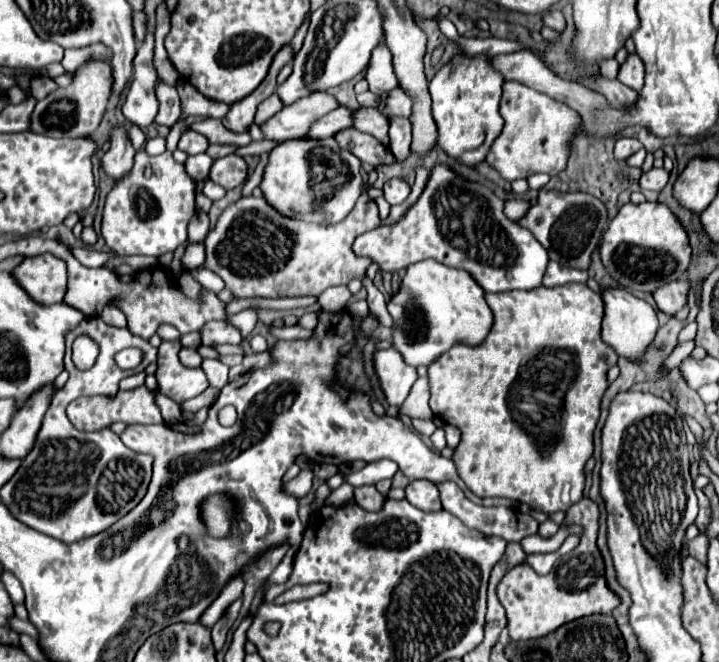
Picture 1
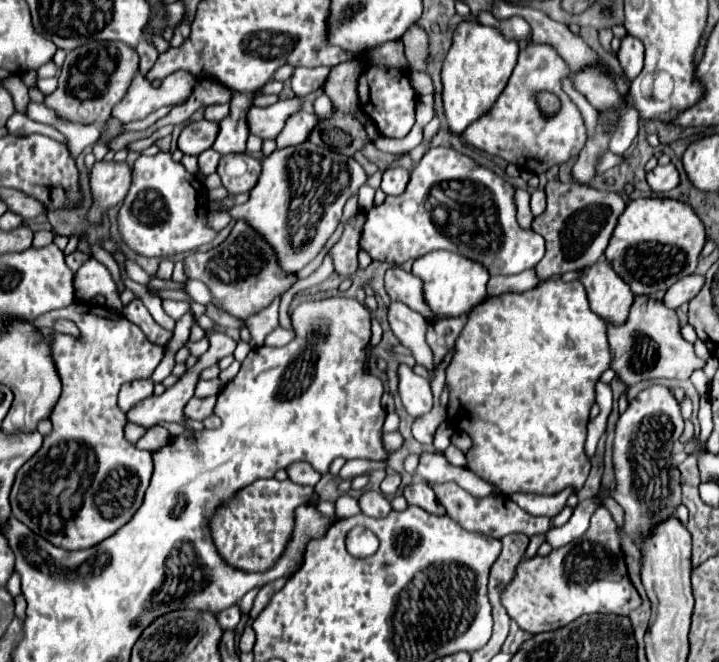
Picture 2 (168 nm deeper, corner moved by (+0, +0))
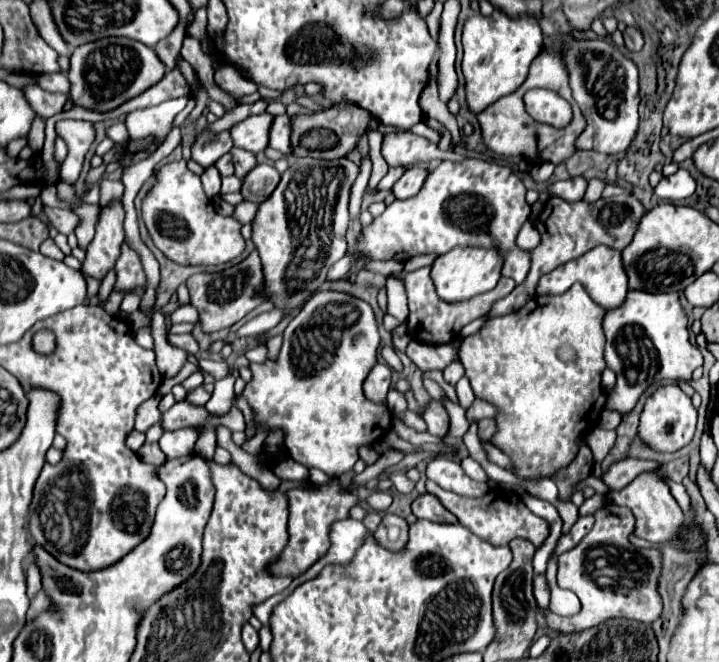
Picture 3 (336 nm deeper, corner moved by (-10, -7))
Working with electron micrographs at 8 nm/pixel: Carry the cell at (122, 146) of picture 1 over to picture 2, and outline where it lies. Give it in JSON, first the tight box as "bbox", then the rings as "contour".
{"bbox":[88,162,132,224],"contour":[[[96,162],[90,172],[90,186],[94,194],[94,204],[90,208],[88,220],[98,224],[102,212],[124,200],[132,184],[132,168],[128,162]]]}

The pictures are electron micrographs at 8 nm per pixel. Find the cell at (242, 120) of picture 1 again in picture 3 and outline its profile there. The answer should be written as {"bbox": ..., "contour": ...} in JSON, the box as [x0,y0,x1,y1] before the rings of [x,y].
{"bbox":[232,149,256,181],"contour":[[[232,149],[232,161],[236,167],[236,177],[242,181],[254,167],[256,167],[256,155],[252,155],[250,151],[240,151],[240,149]]]}

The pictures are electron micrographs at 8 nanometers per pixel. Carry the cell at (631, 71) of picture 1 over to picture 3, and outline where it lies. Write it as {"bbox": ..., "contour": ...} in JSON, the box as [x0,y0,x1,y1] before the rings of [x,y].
{"bbox":[622,27,644,51],"contour":[[[626,27],[626,31],[624,31],[622,35],[624,35],[624,43],[626,43],[628,49],[640,51],[640,49],[644,47],[644,35],[642,35],[640,29],[636,29],[636,27]]]}

